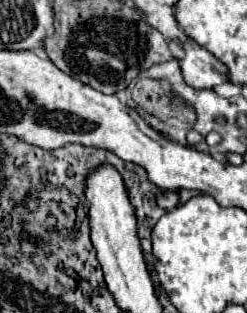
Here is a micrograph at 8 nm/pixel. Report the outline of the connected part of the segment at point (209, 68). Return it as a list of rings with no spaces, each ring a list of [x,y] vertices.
[[[187,38],[179,44],[185,56],[179,60],[183,78],[189,86],[197,90],[211,90],[223,82],[229,82],[229,70],[213,54],[201,48],[197,42]]]

